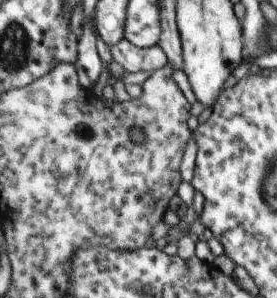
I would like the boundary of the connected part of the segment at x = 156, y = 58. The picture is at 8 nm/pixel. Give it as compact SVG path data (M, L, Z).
M122 38L114 46L110 46L109 50L112 60L119 63L126 72L154 71L168 63L165 53L156 44L140 49Z

